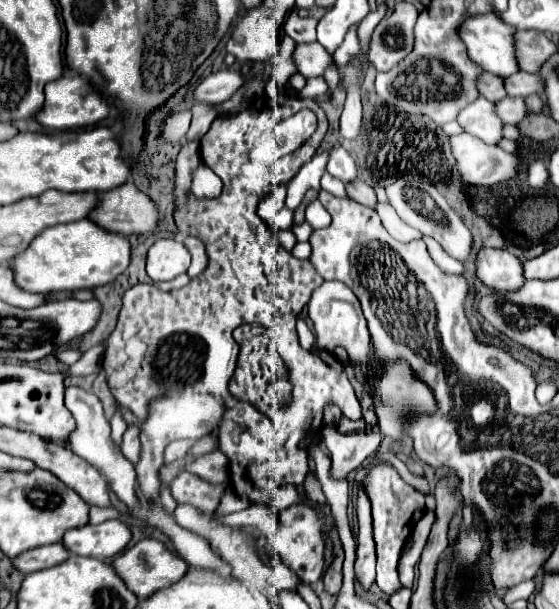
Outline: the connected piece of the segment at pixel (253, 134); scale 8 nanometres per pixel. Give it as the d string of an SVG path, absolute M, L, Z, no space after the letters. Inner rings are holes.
M286 92L279 94L271 103L251 105L233 117L217 117L211 123L209 131L201 137L201 157L203 163L221 177L223 193L211 201L199 201L189 195L187 205L175 211L179 231L199 237L205 243L209 265L199 277L191 279L187 287L169 293L159 291L155 285L131 287L123 297L119 323L107 339L101 363L113 397L121 407L131 409L139 421L147 419L149 401L165 397L181 387L195 385L197 393L221 397L225 413L213 435L217 437L217 449L229 459L231 485L241 479L253 483L243 493L249 503L253 503L253 493L271 491L271 473L275 473L275 463L281 463L275 441L285 443L285 433L285 473L303 473L307 453L301 449L297 451L297 441L301 441L311 427L321 429L325 405L337 405L347 419L361 419L361 405L347 379L345 367L329 351L325 351L325 361L317 351L303 351L297 339L295 319L307 305L311 293L323 283L323 277L315 275L315 269L307 259L299 261L285 251L269 225L257 217L259 200L277 185L287 184L307 161L311 161L327 133L328 125L325 112L314 100L295 99ZM303 108L315 113L317 131L291 155L277 157L280 159L275 163L275 159L263 159L265 155L261 151L261 143L269 137L263 132L268 132ZM293 159L301 159L301 165L294 168ZM243 323L271 327L265 328L265 335L275 338L276 349L291 375L293 401L285 411L284 407L279 409L280 415L275 423L271 423L271 419L255 407L235 401L227 389L227 381L233 377L237 363L237 343L231 333ZM241 465L245 467L245 473L241 473ZM291 465L295 465L295 469L291 469Z

